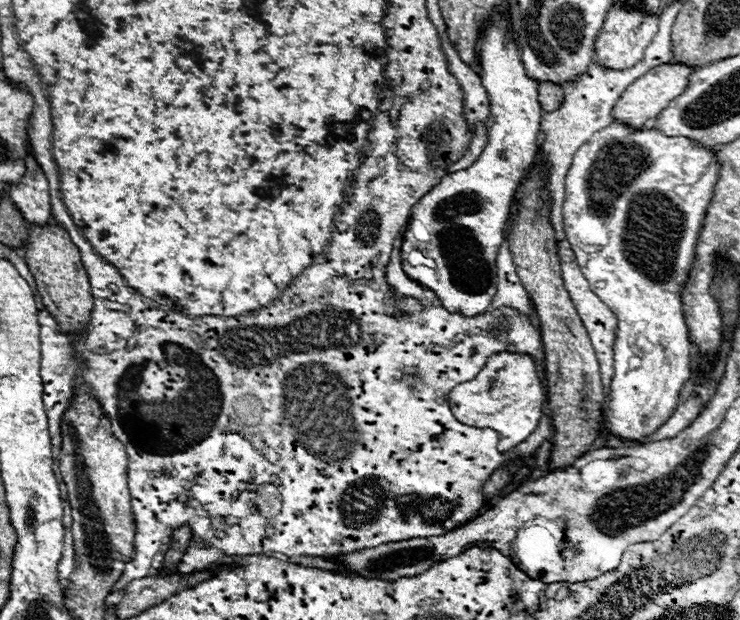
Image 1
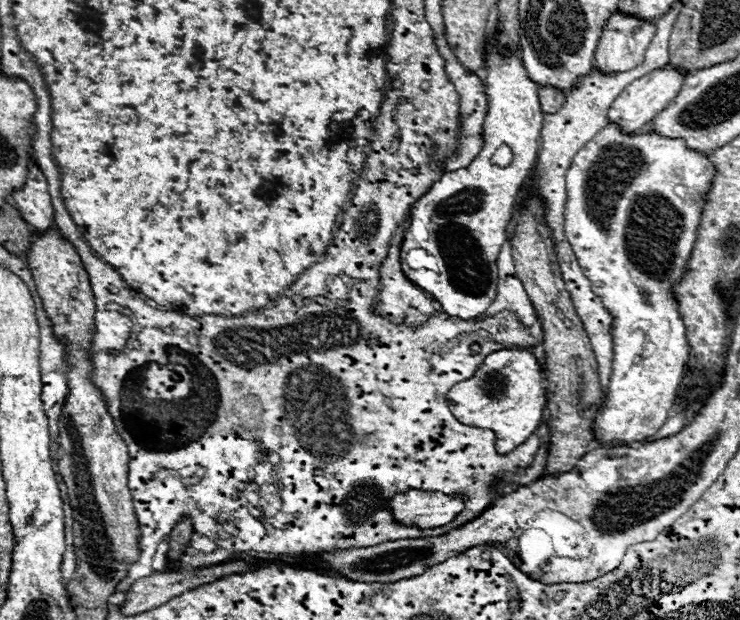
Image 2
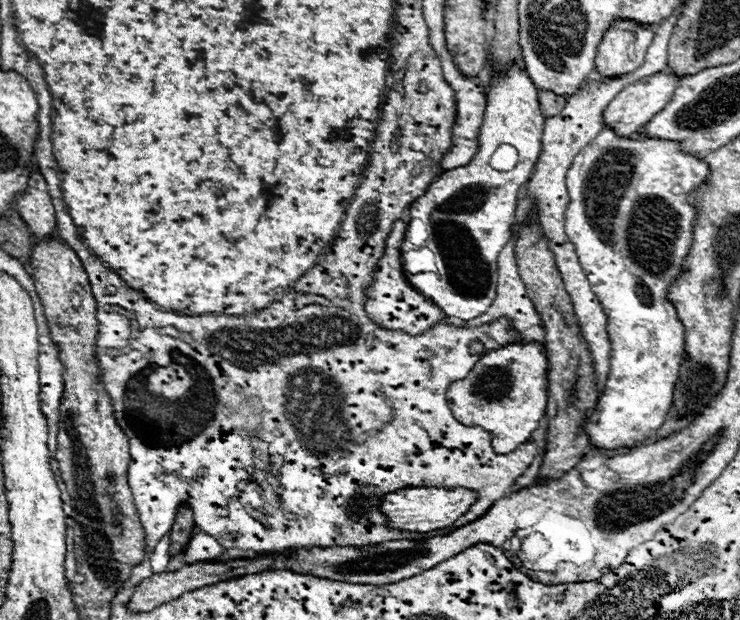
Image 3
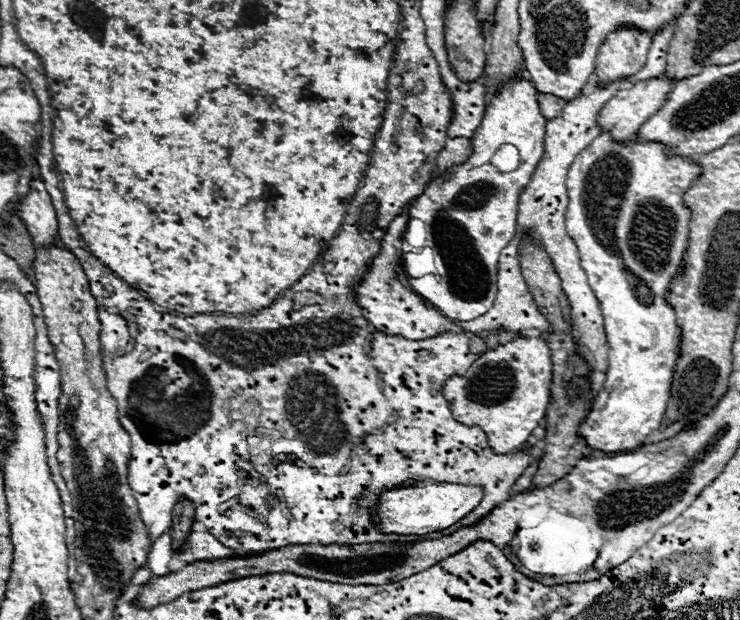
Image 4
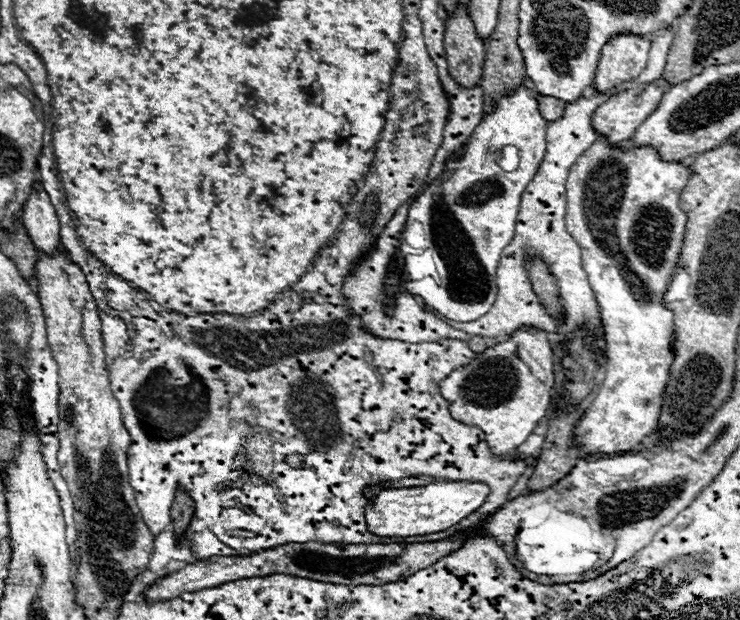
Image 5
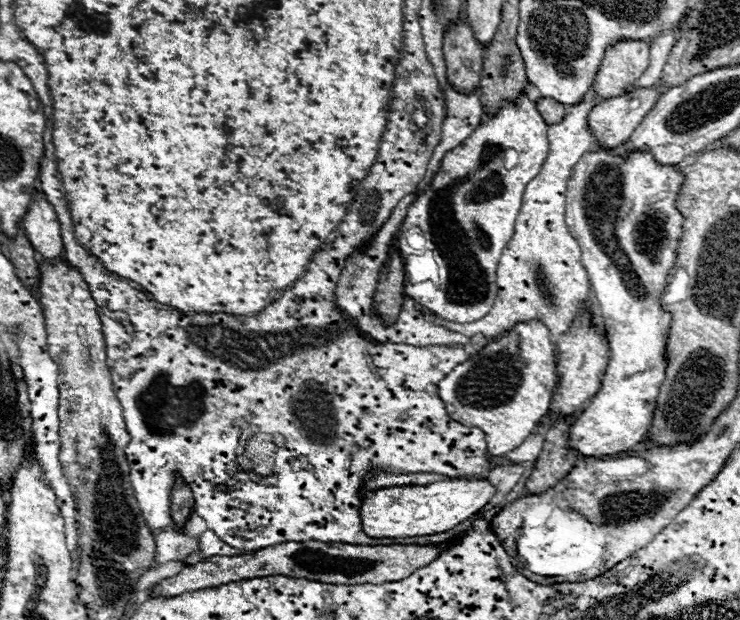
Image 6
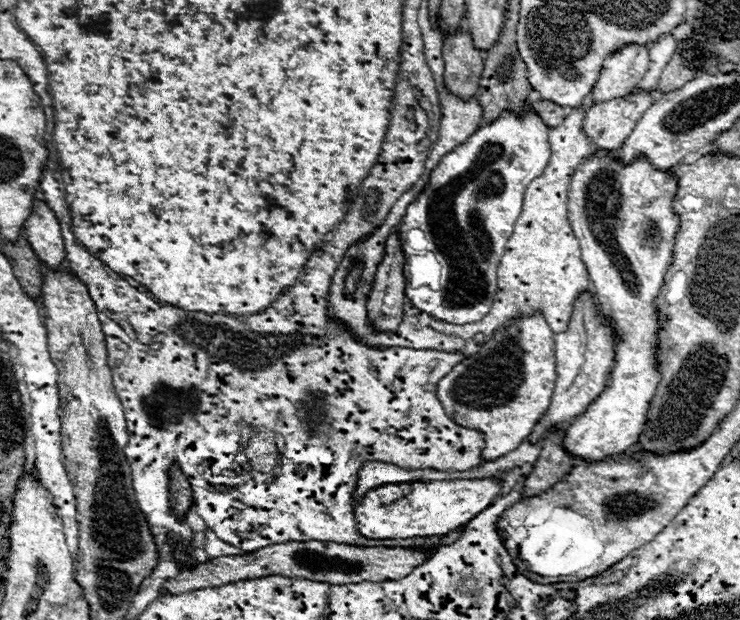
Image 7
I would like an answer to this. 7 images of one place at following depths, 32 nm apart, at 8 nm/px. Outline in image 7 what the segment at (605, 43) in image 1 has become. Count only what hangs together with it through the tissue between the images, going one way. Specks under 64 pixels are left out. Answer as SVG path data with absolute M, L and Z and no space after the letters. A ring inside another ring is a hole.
M626 46L614 56L606 58L602 74L594 86L594 102L630 96L638 90L638 82L648 70L646 46Z

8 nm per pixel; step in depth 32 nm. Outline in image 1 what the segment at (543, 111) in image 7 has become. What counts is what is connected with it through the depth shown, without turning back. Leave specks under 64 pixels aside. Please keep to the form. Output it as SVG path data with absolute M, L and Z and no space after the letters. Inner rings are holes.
M540 84L538 86L538 100L540 100L542 110L554 112L556 106L560 106L564 100L564 90L558 84Z

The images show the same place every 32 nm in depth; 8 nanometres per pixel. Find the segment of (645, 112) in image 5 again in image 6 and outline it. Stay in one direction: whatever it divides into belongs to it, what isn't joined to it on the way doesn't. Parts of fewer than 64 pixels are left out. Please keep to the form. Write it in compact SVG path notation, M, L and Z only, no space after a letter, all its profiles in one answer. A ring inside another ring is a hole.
M634 88L624 96L604 100L596 104L588 114L588 130L604 148L618 148L630 134L634 126L646 116L646 112L658 102L660 90Z

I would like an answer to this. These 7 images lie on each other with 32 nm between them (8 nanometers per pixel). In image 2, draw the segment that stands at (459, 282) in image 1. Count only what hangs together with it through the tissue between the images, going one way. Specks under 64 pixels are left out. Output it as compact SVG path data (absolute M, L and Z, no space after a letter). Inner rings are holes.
M490 46L486 50L486 68L488 68L488 78L484 86L488 92L488 112L486 112L484 126L482 126L482 138L484 138L482 152L466 168L444 172L442 178L434 182L432 188L412 204L410 208L412 224L408 226L402 248L400 248L402 258L406 256L408 250L414 250L414 248L426 248L436 258L438 272L410 270L406 264L402 264L402 270L412 284L416 284L420 290L430 294L448 316L456 316L464 320L484 314L496 296L498 272L496 272L494 262L500 254L500 248L510 238L508 228L514 216L516 196L520 188L530 180L534 164L538 160L540 132L542 132L542 122L544 122L544 114L538 102L538 84L528 78L518 56L502 58Z

